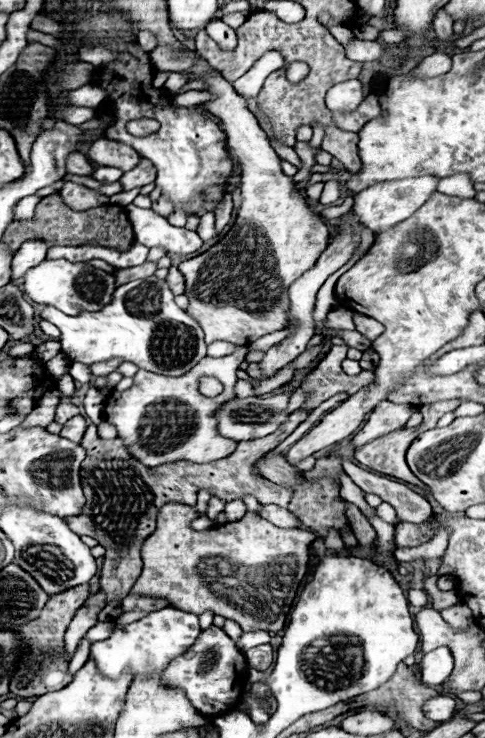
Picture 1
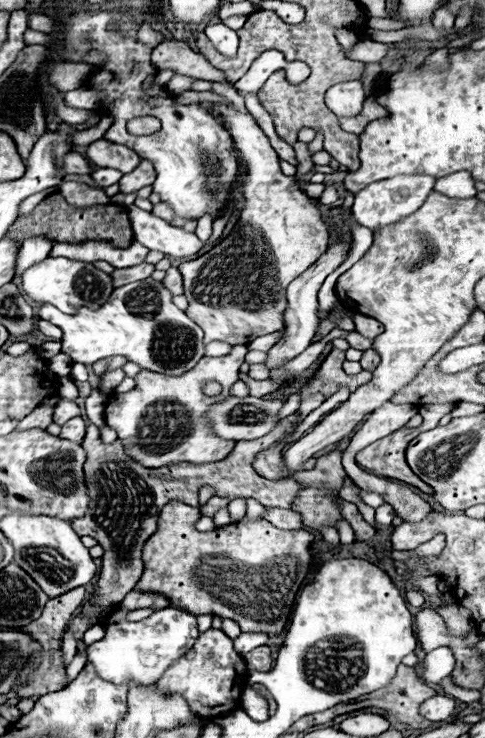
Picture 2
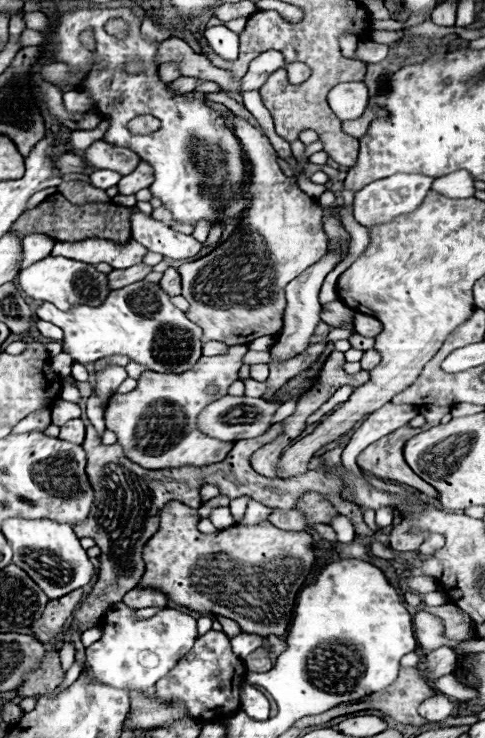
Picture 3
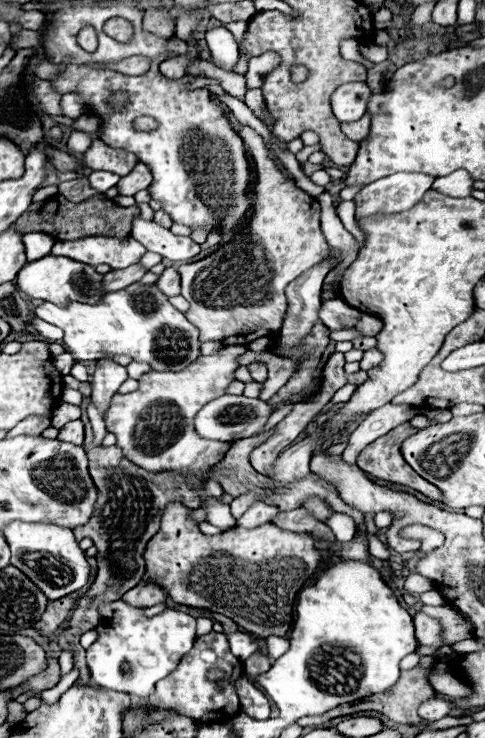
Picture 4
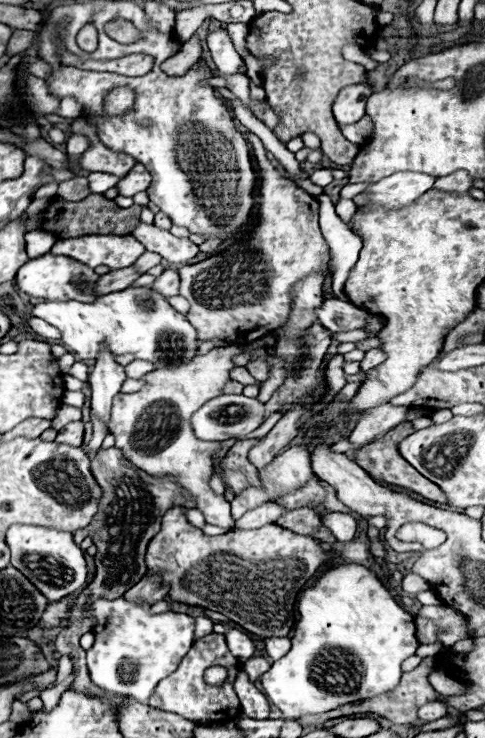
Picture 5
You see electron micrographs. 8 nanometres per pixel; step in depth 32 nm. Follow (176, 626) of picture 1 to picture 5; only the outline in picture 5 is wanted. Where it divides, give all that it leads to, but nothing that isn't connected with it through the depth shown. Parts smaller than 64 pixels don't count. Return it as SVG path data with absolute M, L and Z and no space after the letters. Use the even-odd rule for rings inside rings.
M122 596L114 600L106 598L94 600L90 604L90 612L96 620L92 628L96 640L94 646L88 650L88 672L92 682L106 692L122 694L142 704L148 704L148 698L152 696L156 684L178 668L178 664L194 644L194 618L190 618L188 614L176 614L176 612L150 614L150 606L146 602L130 602Z

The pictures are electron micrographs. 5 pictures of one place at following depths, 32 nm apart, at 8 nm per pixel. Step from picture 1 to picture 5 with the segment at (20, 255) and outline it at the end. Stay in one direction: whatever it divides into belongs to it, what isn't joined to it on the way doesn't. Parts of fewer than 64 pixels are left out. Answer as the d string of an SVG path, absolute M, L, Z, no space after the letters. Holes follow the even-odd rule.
M30 230L26 234L26 250L28 250L28 256L34 258L34 256L40 256L44 252L50 252L50 248L58 242L58 236L54 232L48 232L48 230Z

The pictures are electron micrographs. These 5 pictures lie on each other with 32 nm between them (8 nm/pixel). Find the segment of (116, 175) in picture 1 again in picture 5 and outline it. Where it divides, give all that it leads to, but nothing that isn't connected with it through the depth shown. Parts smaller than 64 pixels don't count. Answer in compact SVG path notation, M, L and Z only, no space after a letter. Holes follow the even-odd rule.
M94 172L88 176L88 186L90 186L92 194L104 194L108 188L114 188L116 182L118 182L116 176L108 176L108 174L100 174L100 172Z

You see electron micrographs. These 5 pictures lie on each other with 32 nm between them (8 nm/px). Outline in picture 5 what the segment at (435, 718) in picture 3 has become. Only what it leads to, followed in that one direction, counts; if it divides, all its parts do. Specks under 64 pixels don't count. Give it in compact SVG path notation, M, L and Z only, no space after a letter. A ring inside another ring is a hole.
M428 702L418 710L418 718L422 722L432 722L446 716L446 704L444 702Z

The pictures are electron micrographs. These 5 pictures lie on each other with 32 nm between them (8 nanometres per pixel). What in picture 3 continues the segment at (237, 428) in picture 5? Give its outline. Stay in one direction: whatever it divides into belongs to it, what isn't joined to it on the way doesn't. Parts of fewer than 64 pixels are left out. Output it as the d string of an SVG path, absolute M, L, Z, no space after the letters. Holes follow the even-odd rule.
M222 396L210 402L198 416L198 428L202 434L226 442L236 442L244 438L256 438L270 428L270 418L278 410L280 404L266 402L262 398L246 398L246 396Z

